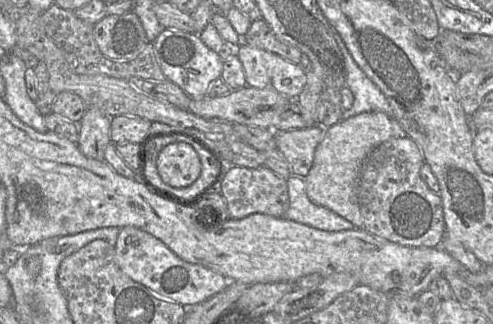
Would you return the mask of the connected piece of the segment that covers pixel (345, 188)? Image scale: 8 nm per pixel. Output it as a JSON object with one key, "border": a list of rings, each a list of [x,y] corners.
{"border":[[[381,111],[360,113],[326,128],[324,138],[315,150],[313,166],[304,179],[310,200],[337,213],[356,228],[362,228],[358,200],[362,165],[375,147],[393,137],[392,133],[391,118]]]}

